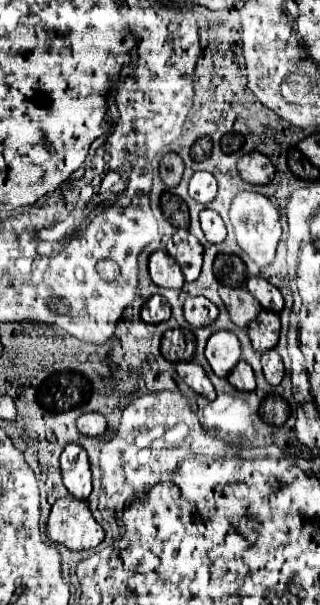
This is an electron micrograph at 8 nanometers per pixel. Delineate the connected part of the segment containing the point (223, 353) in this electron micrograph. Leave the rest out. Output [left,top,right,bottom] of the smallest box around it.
[206,332,240,376]

